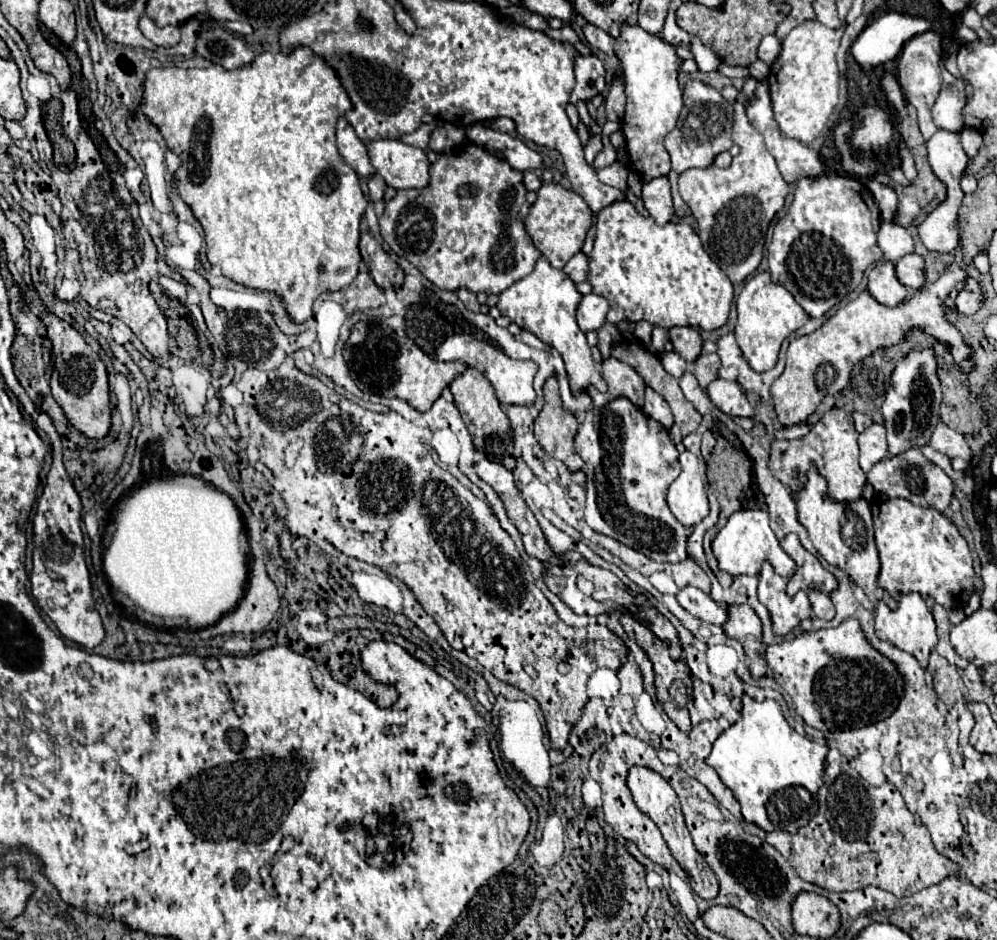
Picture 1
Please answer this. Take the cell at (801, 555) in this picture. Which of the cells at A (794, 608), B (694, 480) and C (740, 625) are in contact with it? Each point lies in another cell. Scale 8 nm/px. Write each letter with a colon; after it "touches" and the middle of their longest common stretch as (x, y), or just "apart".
A: touches (795, 593)
B: apart
C: apart

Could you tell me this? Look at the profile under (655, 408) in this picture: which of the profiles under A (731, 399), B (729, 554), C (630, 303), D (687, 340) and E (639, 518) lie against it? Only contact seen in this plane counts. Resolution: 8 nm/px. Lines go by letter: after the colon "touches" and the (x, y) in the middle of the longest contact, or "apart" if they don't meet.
A: apart
B: apart
C: apart
D: apart
E: touches (655, 420)

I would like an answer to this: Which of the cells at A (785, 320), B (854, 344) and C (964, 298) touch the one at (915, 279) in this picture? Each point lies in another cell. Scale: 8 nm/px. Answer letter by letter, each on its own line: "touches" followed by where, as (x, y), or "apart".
A: apart
B: touches (918, 288)
C: apart

